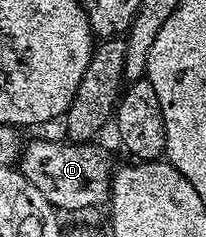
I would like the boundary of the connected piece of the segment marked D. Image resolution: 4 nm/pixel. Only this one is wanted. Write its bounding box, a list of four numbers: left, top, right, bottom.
[19,138,115,210]

